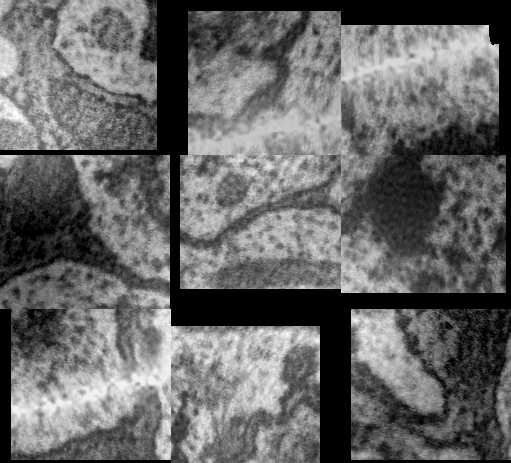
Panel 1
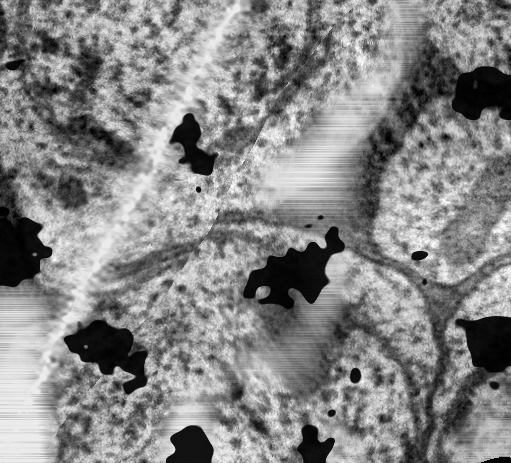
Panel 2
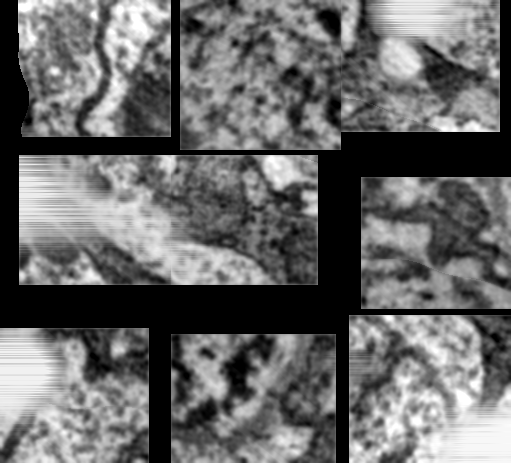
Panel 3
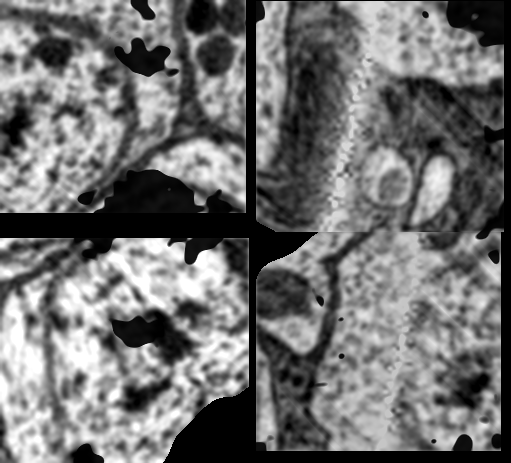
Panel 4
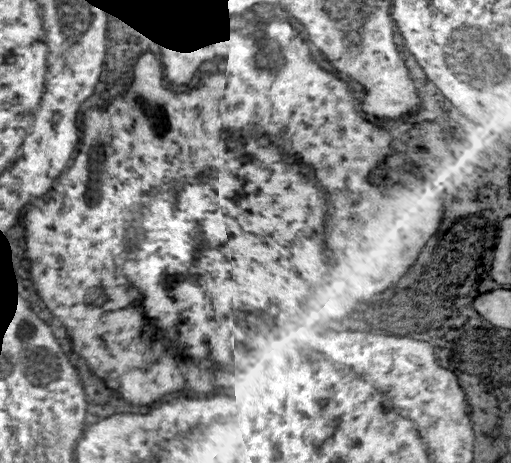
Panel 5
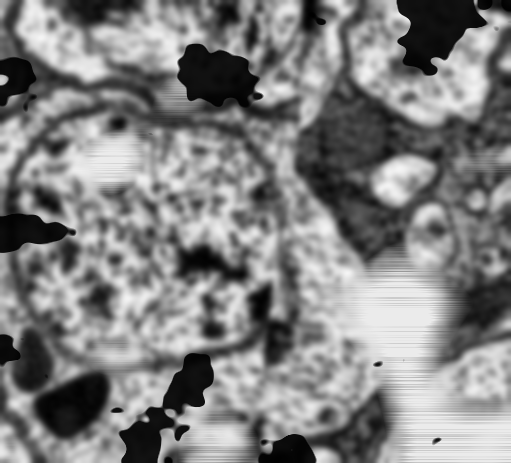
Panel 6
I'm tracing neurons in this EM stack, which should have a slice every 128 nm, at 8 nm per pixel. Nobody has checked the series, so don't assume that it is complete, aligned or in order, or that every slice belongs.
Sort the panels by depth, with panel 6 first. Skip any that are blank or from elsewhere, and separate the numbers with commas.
6, 4, 5, 3, 1, 2

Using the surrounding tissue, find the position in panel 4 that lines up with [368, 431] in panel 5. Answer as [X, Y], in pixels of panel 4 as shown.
[85, 407]

